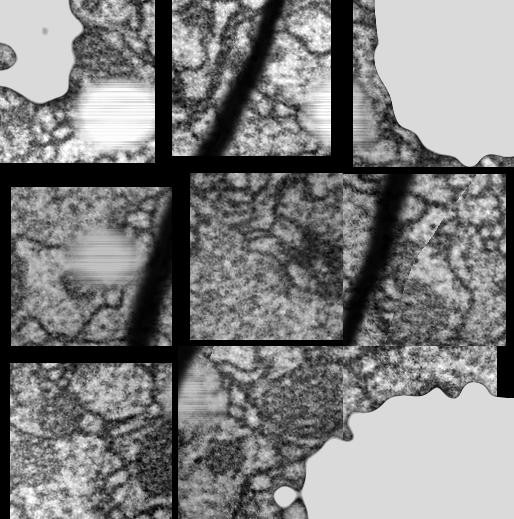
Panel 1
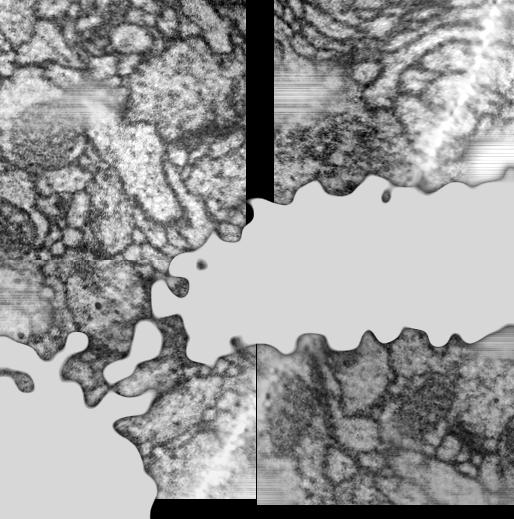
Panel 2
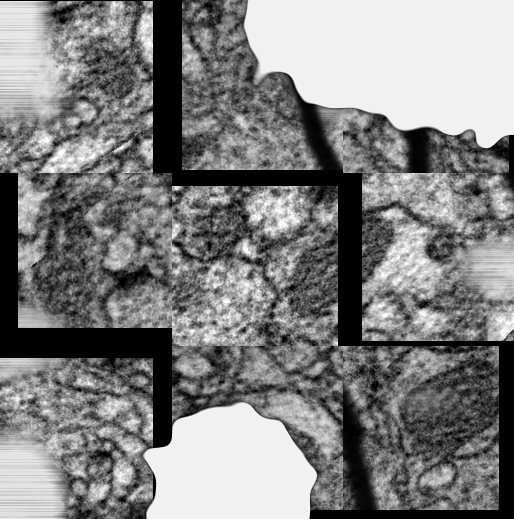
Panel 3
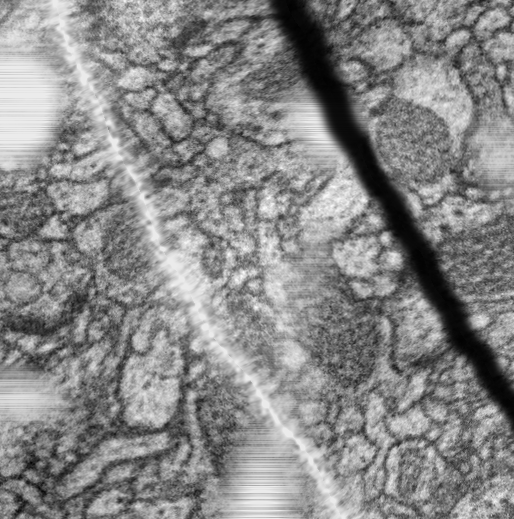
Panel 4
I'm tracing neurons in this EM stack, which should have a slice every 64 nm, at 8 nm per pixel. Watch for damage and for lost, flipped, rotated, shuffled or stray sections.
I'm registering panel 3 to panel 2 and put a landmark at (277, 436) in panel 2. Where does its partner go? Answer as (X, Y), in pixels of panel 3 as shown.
(71, 293)

